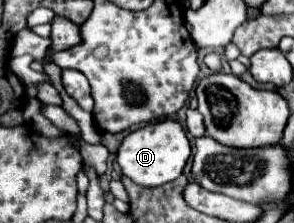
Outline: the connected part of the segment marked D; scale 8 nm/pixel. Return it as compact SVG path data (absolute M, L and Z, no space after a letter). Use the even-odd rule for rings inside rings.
M163 119L147 123L135 131L131 131L119 151L117 151L117 163L121 171L137 185L141 187L159 187L173 179L177 179L183 173L183 167L191 155L191 145L185 135L185 129L179 121Z

